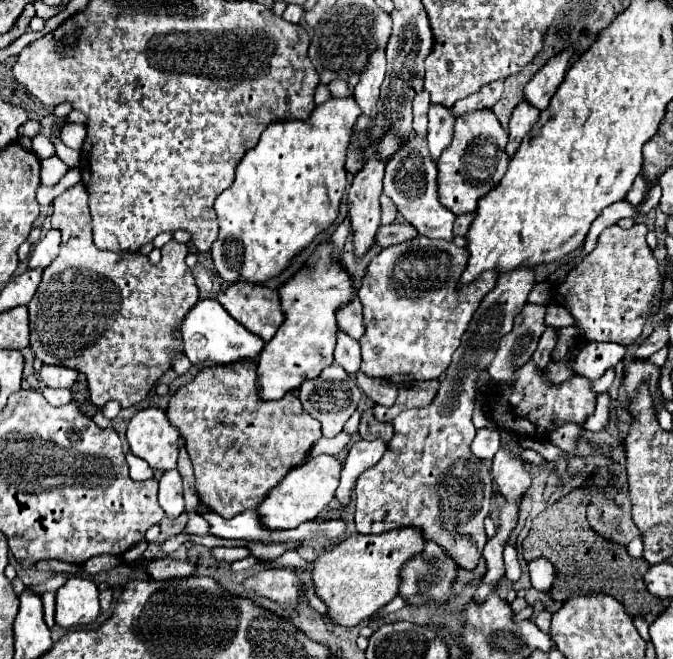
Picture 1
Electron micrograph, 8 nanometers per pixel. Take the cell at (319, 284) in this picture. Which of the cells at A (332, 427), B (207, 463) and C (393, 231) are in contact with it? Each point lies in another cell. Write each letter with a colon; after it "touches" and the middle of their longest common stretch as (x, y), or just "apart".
A: touches (315, 377)
B: touches (257, 390)
C: apart

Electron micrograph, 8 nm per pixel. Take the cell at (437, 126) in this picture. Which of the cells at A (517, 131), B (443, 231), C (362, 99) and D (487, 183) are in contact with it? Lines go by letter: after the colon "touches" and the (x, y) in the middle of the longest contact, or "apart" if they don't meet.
A: apart
B: touches (426, 136)
C: apart
D: touches (450, 143)

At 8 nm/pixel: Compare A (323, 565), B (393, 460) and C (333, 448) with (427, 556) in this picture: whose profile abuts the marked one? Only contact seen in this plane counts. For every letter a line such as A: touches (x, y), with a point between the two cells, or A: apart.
A: touches (404, 564)
B: touches (445, 549)
C: apart

